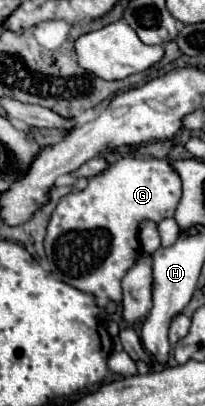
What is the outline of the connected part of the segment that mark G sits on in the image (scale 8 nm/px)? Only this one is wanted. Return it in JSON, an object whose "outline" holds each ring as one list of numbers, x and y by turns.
{"outline":[[134,155,120,158,118,162,110,164,104,172,92,176,84,190,72,190,70,194,60,198,56,210,52,212,44,240,48,270,52,272,54,278,86,294,92,294,100,306,104,306,108,300,120,302,122,300,120,280,128,272,128,268,136,262,136,256,140,254,138,224,142,220,160,222,164,218,174,216,174,210,180,202,180,194,182,194,182,182,178,174,172,170,168,160]]}

